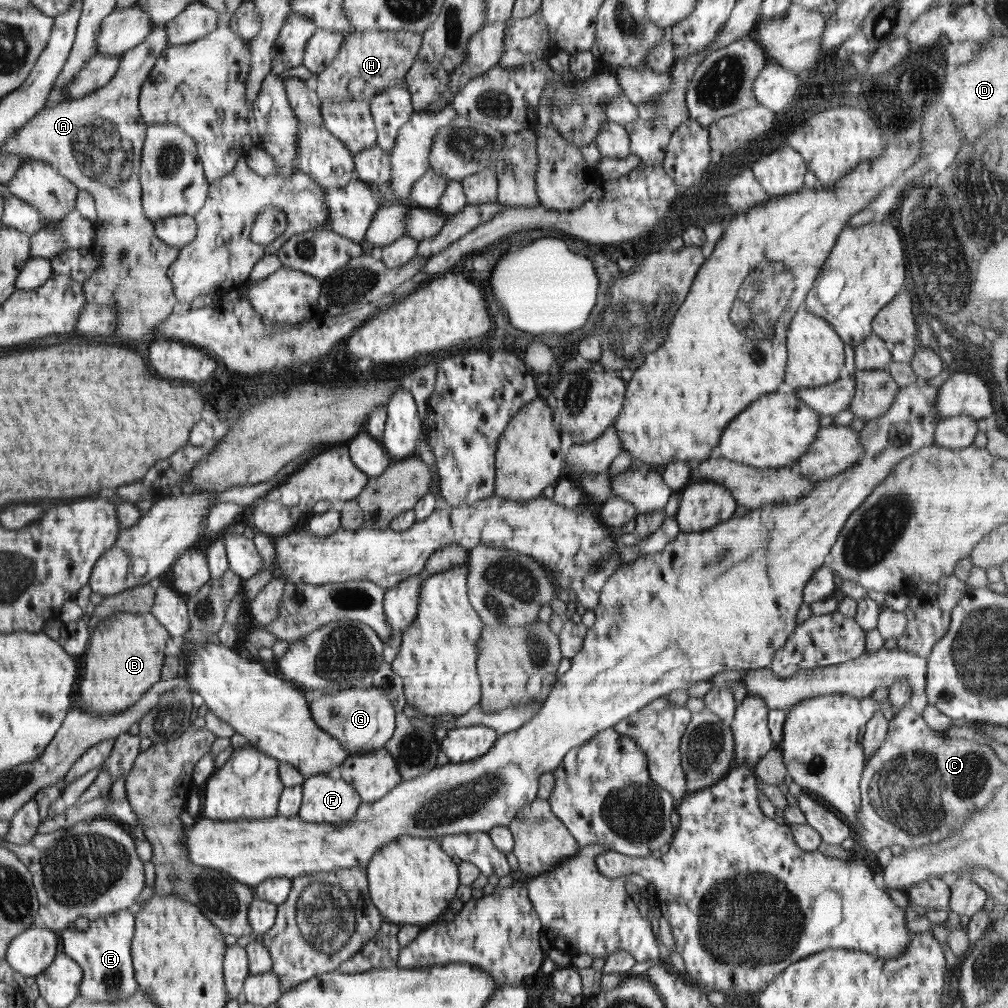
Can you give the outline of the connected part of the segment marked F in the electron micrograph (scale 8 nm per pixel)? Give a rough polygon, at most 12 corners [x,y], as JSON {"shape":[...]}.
{"shape":[[314,775],[298,816],[348,822],[362,802],[344,779]]}

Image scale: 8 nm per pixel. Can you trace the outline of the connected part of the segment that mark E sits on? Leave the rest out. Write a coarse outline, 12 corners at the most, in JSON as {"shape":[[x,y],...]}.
{"shape":[[136,913],[64,929],[62,950],[85,970],[80,995],[118,1001],[138,992]]}

